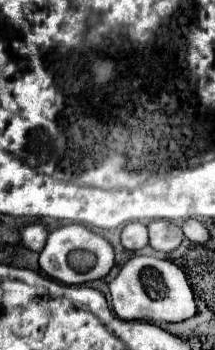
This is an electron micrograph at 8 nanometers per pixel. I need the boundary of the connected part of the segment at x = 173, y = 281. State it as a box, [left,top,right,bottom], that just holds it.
[110,257,196,323]

